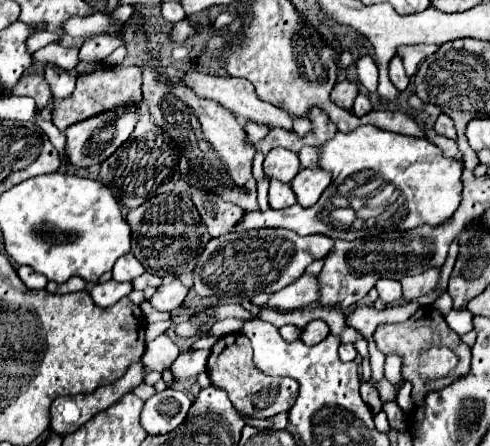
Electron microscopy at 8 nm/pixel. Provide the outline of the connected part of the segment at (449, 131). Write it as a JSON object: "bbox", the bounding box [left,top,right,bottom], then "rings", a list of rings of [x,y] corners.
{"bbox":[434,114,458,140],"rings":[[[440,114],[440,116],[436,118],[436,122],[434,122],[434,130],[436,130],[438,134],[442,134],[442,136],[450,138],[450,140],[456,140],[456,138],[458,138],[452,118],[450,118],[450,116],[446,116],[446,114]]]}

